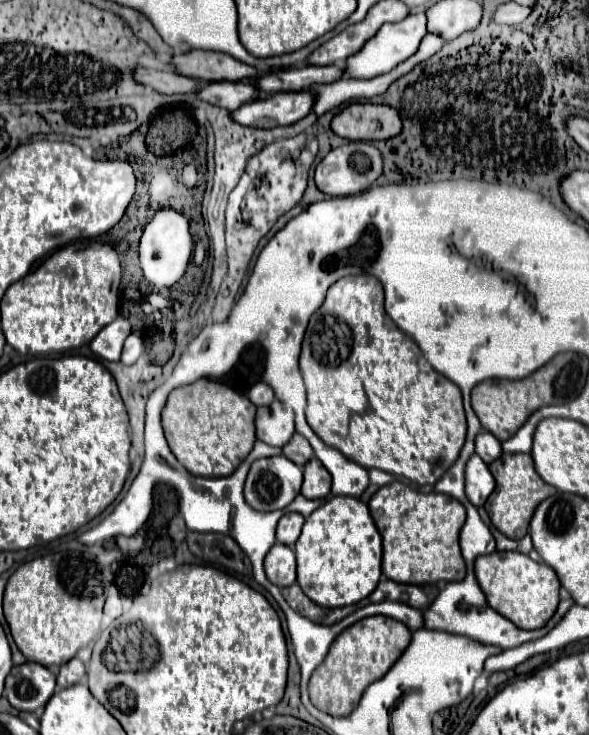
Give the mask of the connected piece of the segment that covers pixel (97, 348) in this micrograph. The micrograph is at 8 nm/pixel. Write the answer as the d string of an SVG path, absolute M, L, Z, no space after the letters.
M117 317L113 323L109 323L99 335L91 341L91 351L107 361L119 361L123 341L131 333L131 325L125 317Z

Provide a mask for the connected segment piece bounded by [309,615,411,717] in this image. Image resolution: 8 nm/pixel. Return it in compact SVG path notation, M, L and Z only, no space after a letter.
M373 615L347 627L333 643L323 663L313 671L309 679L311 703L333 717L349 715L363 691L377 679L381 679L389 667L399 659L411 641L411 631L397 619L385 615Z

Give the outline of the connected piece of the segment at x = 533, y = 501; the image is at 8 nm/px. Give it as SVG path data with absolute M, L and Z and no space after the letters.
M503 453L499 461L493 461L489 465L491 475L495 477L495 491L485 503L485 511L491 517L491 523L509 539L521 539L527 533L529 519L535 511L535 507L545 499L555 493L551 485L547 485L533 467L533 459L527 453Z

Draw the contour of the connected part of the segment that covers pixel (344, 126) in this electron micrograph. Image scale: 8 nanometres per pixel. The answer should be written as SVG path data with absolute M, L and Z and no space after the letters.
M351 103L331 121L335 135L351 141L391 139L401 133L399 113L389 105Z

